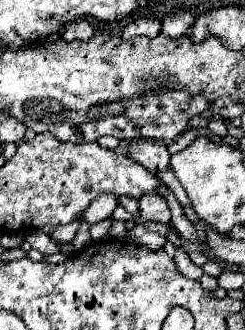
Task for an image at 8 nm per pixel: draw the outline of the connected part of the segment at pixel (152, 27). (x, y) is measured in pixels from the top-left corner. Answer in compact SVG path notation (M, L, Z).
M148 18L148 20L138 20L138 22L132 22L130 26L126 26L124 38L132 38L136 34L144 34L148 38L154 38L160 34L160 22Z

